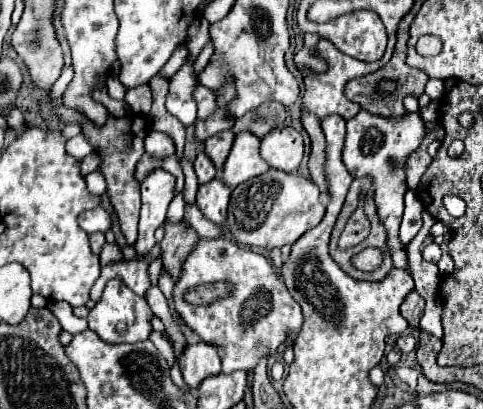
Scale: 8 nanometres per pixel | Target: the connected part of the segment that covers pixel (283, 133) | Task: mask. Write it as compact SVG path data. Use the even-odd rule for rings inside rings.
M292 127L274 129L262 139L260 155L268 161L270 167L292 173L300 167L300 161L304 157L304 139Z

